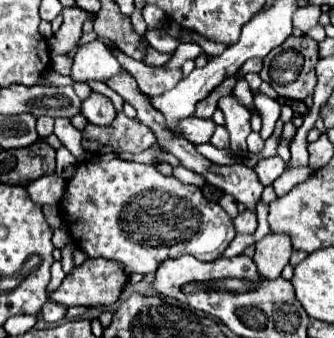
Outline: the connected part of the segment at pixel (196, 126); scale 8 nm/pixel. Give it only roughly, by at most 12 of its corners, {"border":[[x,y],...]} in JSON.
{"border":[[191,116],[177,128],[189,142],[209,142],[215,122]]}

